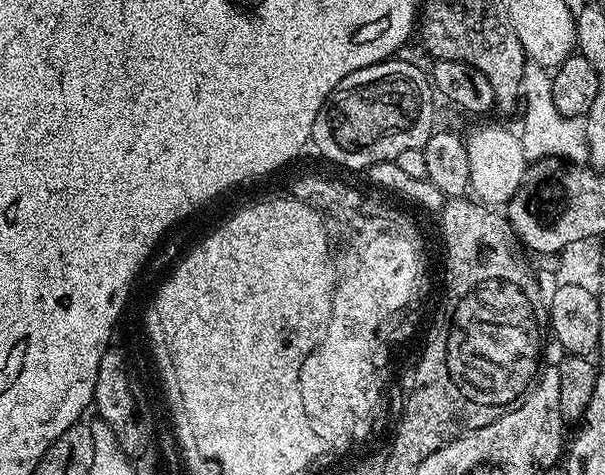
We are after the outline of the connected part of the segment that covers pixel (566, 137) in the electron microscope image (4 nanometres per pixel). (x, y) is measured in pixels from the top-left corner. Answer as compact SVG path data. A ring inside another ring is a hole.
M526 62L521 93L523 107L525 103L525 120L522 121L521 127L519 126L519 134L525 158L536 161L552 157L574 165L584 164L589 158L585 121L563 117L559 109L555 109L555 101L551 101L550 72L537 63Z

